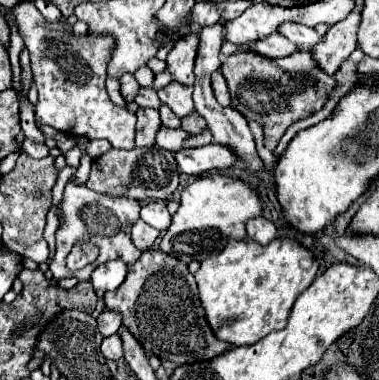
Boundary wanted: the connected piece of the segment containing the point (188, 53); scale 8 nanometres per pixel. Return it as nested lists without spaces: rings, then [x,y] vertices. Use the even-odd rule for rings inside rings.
[[[191,33],[189,39],[181,39],[181,43],[175,43],[175,47],[169,51],[165,63],[167,63],[167,71],[171,73],[175,83],[193,85],[195,53],[197,53],[197,35],[195,33]]]

